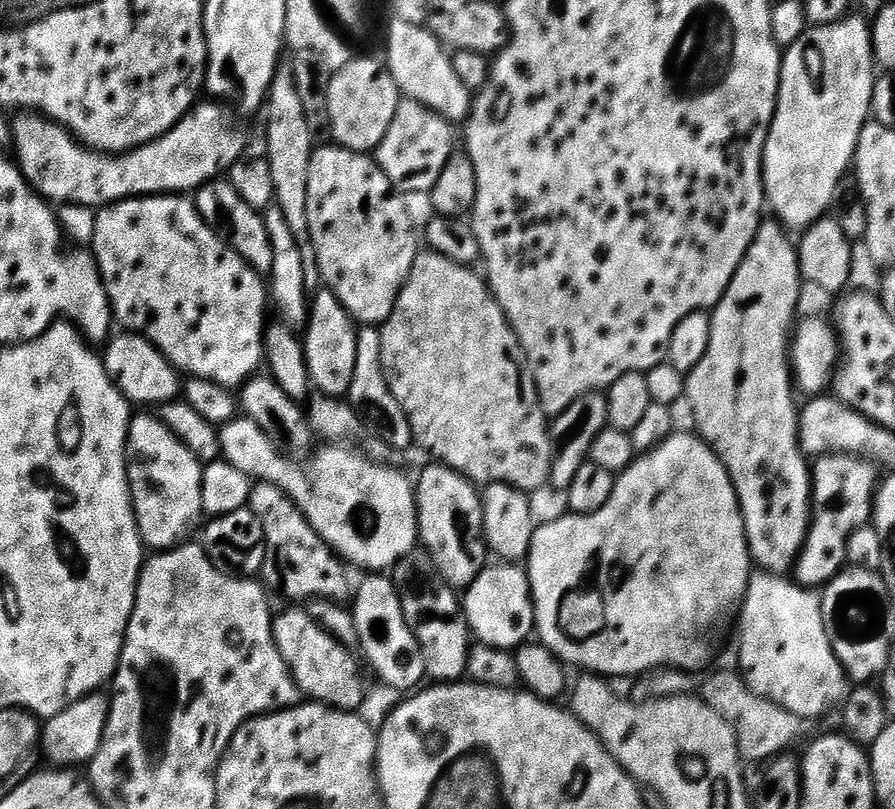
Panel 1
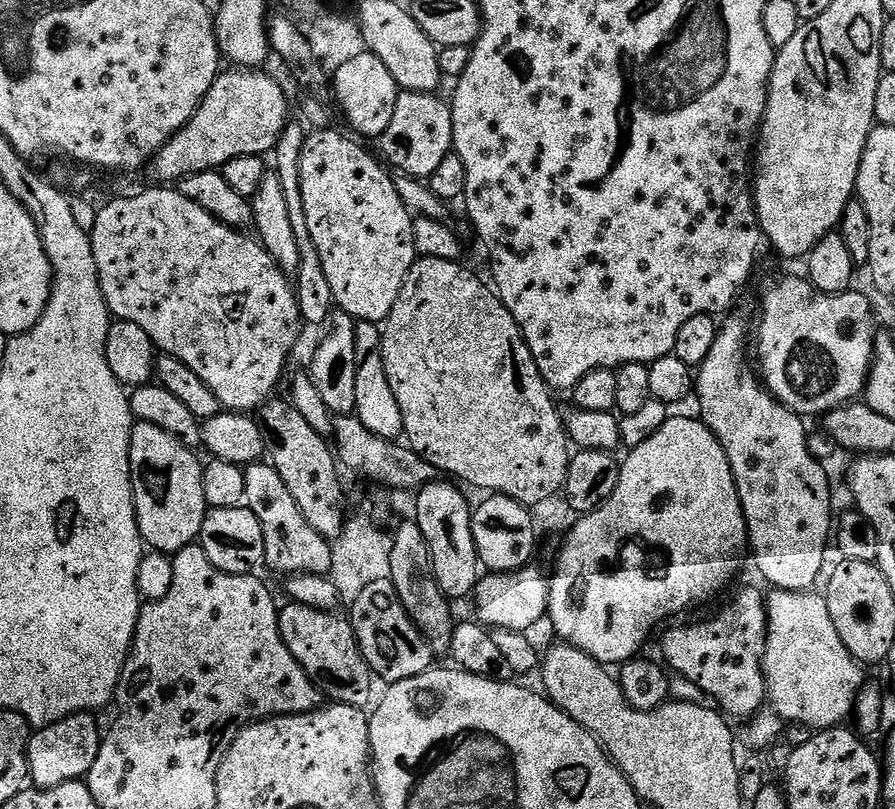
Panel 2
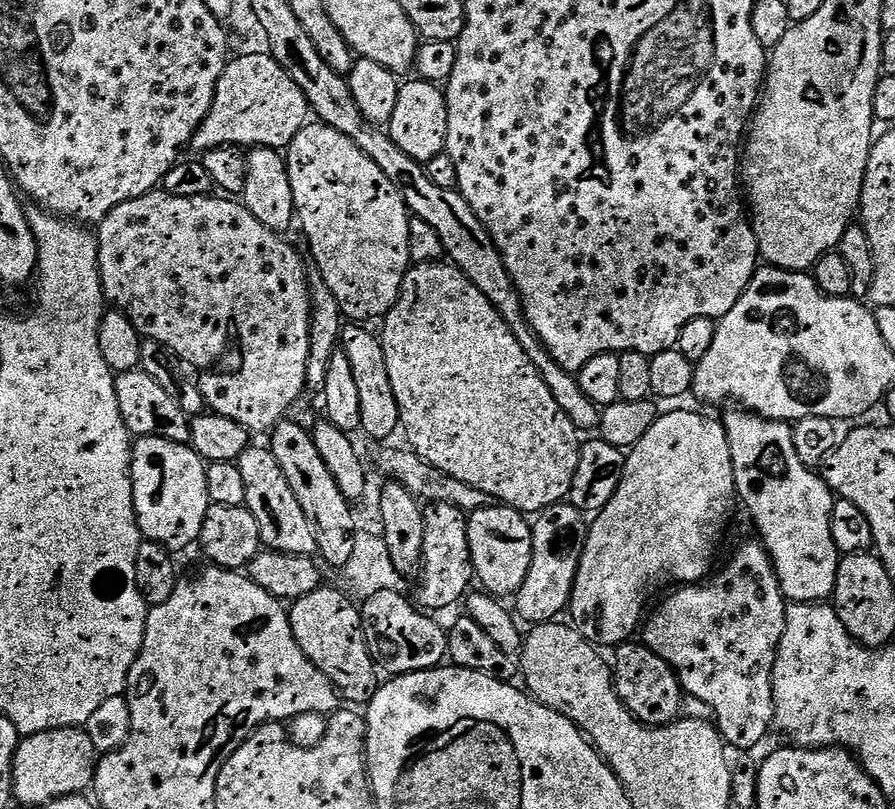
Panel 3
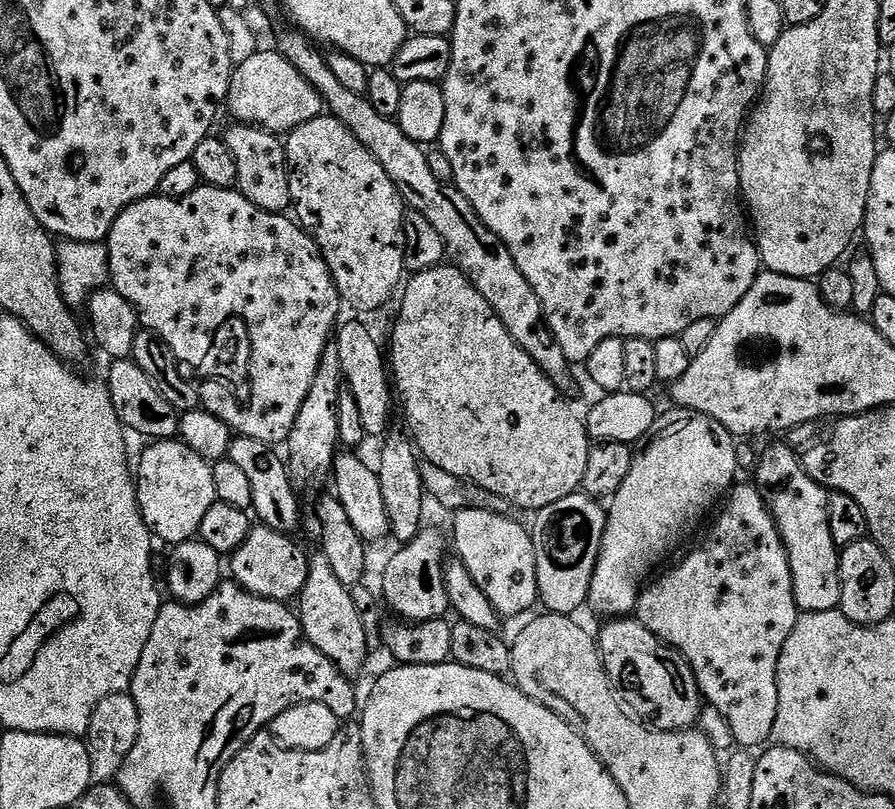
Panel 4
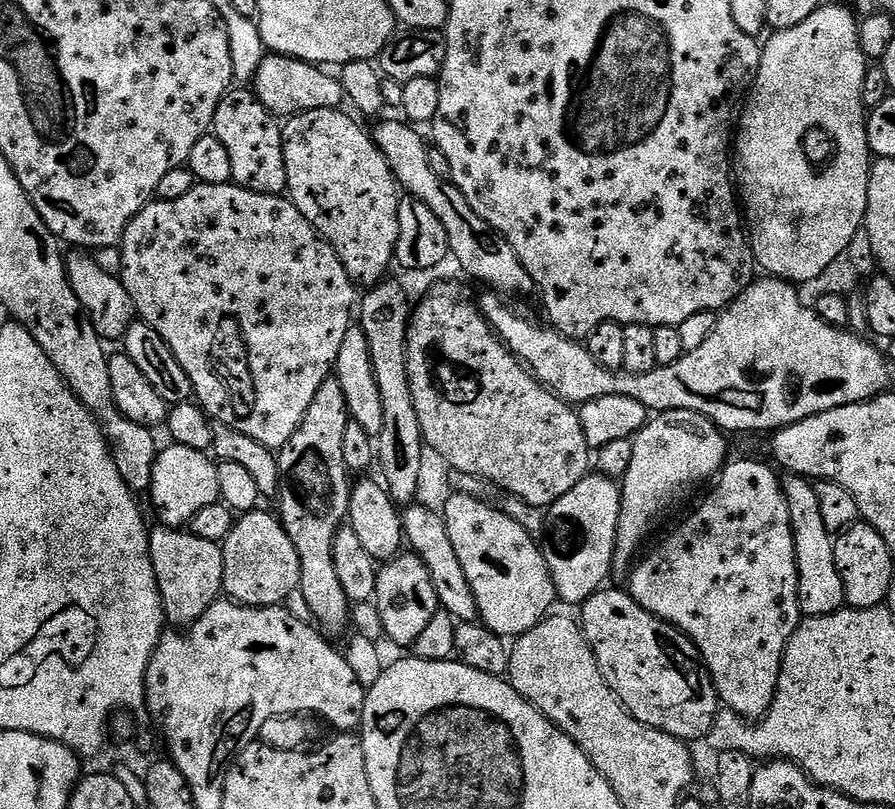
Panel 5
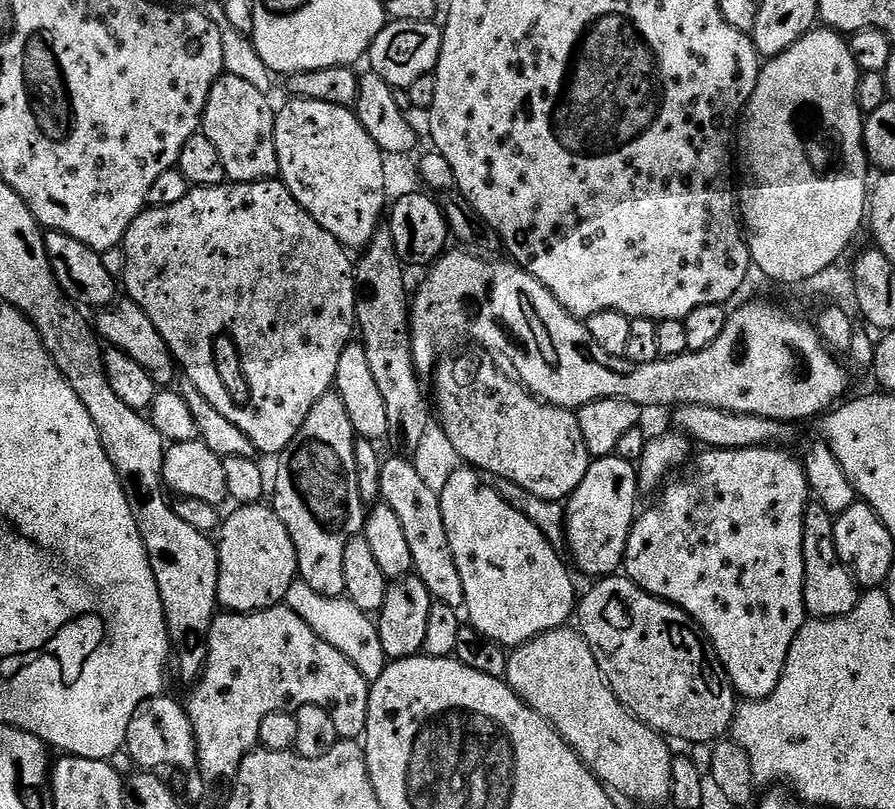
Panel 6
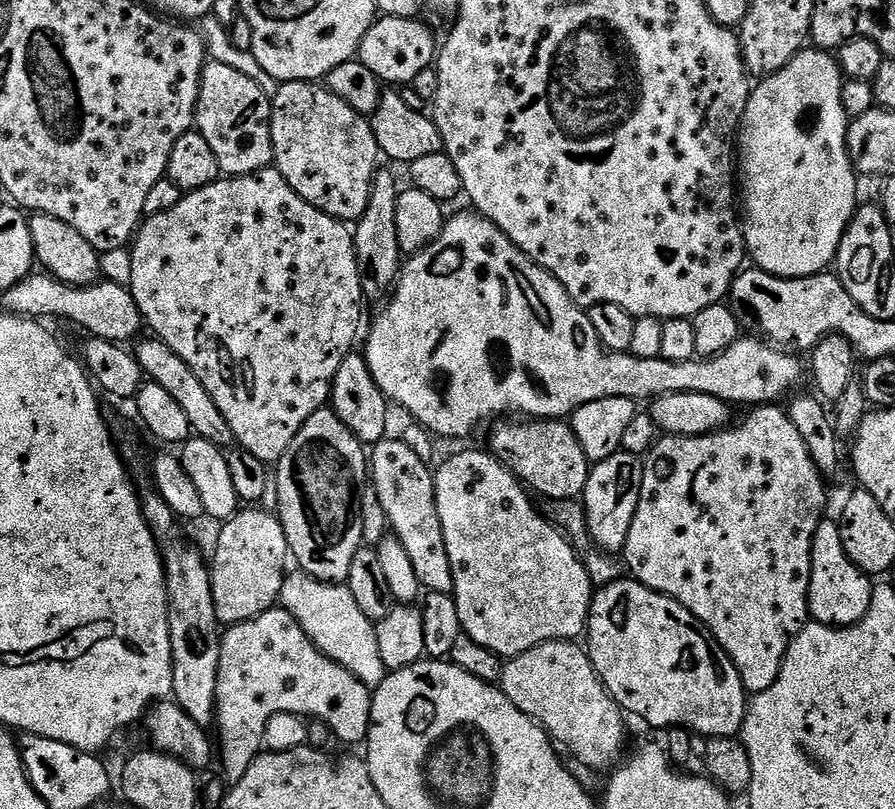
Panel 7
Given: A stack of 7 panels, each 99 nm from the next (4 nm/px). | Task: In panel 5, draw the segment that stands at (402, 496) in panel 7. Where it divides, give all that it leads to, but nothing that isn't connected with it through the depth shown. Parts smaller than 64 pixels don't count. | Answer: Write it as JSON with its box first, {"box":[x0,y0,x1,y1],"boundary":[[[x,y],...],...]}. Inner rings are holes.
{"box":[402,506,480,622],"boundary":[[[408,506],[403,509],[402,517],[404,540],[408,548],[412,547],[409,549],[414,555],[422,558],[426,570],[430,570],[430,582],[434,582],[434,594],[438,594],[441,609],[457,622],[475,621],[480,614],[478,602],[474,590],[470,590],[470,582],[466,582],[466,570],[462,570],[462,562],[458,562],[458,554],[454,554],[443,515],[419,506]]]}

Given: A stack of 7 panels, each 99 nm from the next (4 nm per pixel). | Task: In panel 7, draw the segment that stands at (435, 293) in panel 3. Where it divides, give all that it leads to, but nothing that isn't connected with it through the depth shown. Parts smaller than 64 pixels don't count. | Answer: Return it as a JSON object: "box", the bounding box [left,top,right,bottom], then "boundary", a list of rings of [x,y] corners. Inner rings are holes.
{"box":[490,419,590,501],"boundary":[[[533,419],[531,422],[520,423],[524,424],[500,424],[493,430],[490,445],[492,455],[520,479],[525,489],[531,490],[537,497],[544,496],[545,501],[583,497],[590,461],[571,423],[563,419]]]}

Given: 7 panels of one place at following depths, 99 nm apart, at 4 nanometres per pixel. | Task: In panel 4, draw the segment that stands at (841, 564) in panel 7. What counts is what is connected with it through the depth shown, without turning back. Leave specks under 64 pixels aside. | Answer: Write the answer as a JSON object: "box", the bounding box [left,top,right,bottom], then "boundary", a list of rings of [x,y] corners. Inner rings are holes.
{"box":[755,444,840,613],"boundary":[[[772,444],[756,464],[755,487],[759,488],[784,543],[790,562],[794,602],[801,613],[834,612],[840,606],[840,553],[830,538],[829,489],[806,474],[801,457],[784,444]]]}

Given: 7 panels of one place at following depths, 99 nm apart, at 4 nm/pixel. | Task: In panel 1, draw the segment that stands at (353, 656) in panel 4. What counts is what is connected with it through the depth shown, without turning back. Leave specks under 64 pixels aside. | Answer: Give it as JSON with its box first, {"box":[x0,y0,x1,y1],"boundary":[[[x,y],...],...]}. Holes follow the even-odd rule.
{"box":[272,611,364,710],"boundary":[[[307,611],[279,613],[272,621],[272,633],[296,684],[309,701],[337,710],[360,710],[364,704],[364,680],[355,658],[321,624],[310,619]]]}

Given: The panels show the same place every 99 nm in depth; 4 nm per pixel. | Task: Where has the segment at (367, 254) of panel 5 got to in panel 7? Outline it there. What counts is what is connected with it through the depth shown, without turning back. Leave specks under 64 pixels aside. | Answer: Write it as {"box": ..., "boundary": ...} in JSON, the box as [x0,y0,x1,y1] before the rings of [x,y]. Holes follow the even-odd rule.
{"box":[272,80,382,222],"boundary":[[[290,80],[281,83],[278,94],[272,97],[272,145],[276,159],[274,166],[290,182],[290,186],[310,206],[345,222],[355,222],[370,202],[372,179],[376,177],[382,153],[374,138],[372,121],[358,114],[327,86],[310,80]]]}

